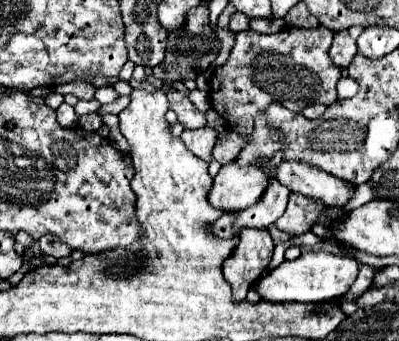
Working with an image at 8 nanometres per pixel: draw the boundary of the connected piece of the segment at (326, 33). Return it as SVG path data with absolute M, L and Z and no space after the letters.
M284 26L276 34L260 34L254 30L238 32L228 62L220 66L210 78L212 108L228 122L230 130L250 134L254 120L272 102L280 102L292 112L302 112L310 104L332 104L338 100L336 82L340 68L332 64L328 48L332 44L332 30L318 26L312 30Z

